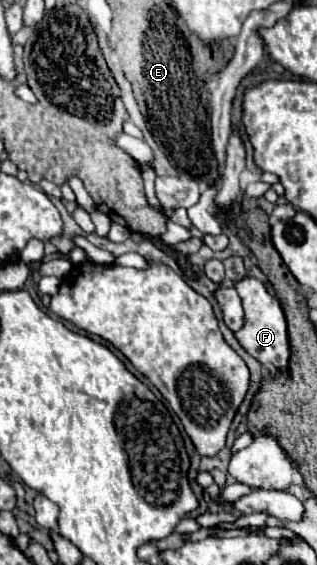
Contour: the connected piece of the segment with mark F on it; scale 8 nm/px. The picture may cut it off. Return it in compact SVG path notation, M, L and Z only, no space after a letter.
M243 277L235 283L235 289L243 301L243 311L245 311L245 323L239 331L235 331L235 339L239 345L255 357L263 367L283 373L289 367L289 357L291 357L291 345L289 345L289 335L287 335L287 321L285 313L281 309L281 303L277 301L275 295L271 295L265 287L263 281L255 277Z

